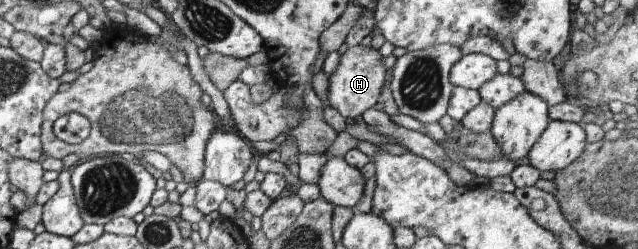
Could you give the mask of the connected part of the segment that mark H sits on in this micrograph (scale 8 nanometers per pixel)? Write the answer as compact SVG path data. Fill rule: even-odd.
M357 45L348 48L341 54L336 69L330 73L327 102L348 121L354 121L358 115L380 101L380 92L386 81L389 62L380 55L378 50L370 46Z

